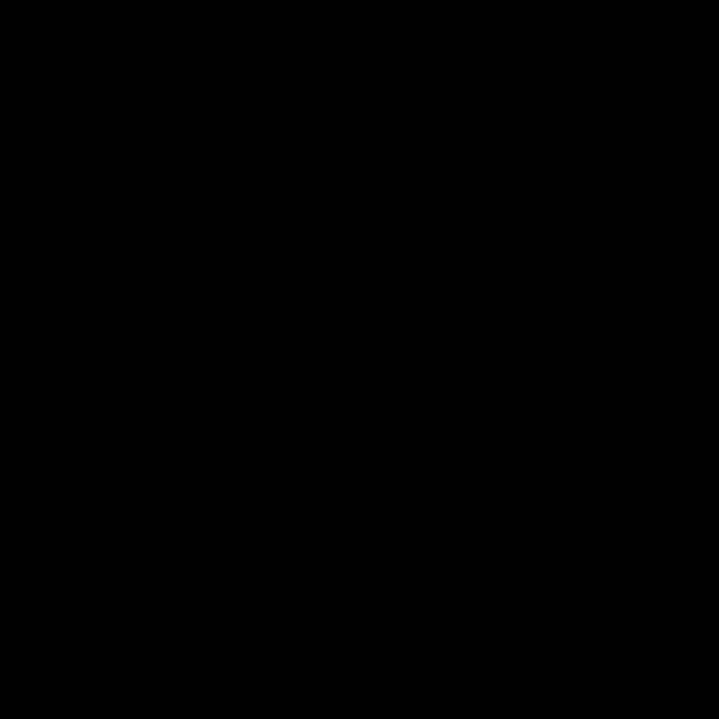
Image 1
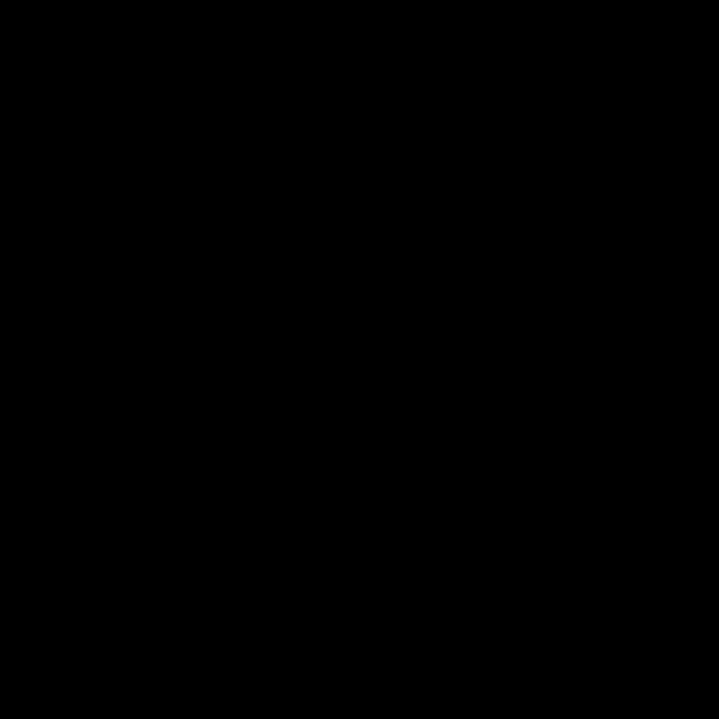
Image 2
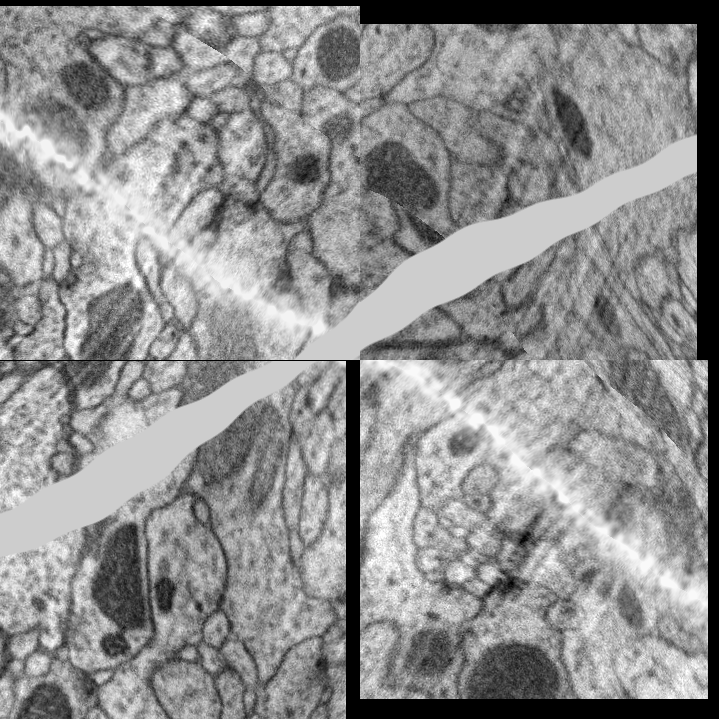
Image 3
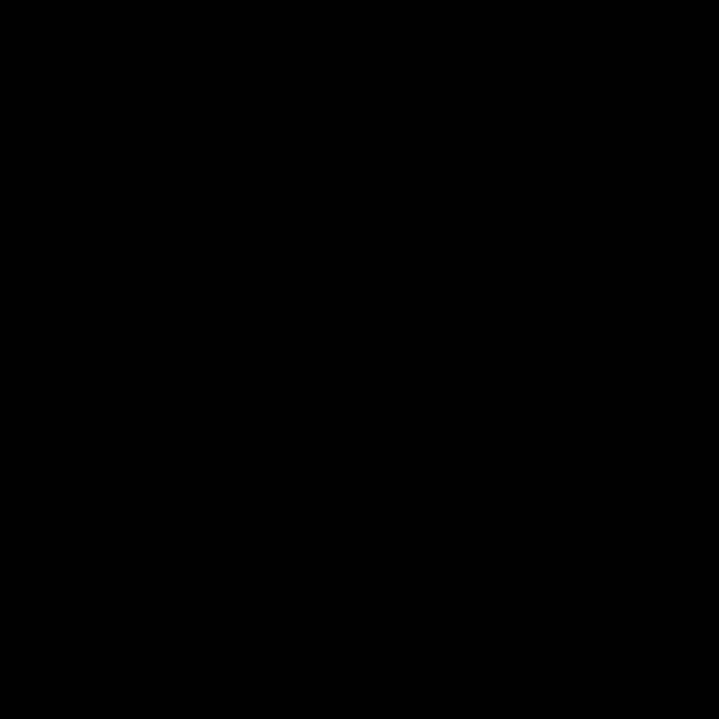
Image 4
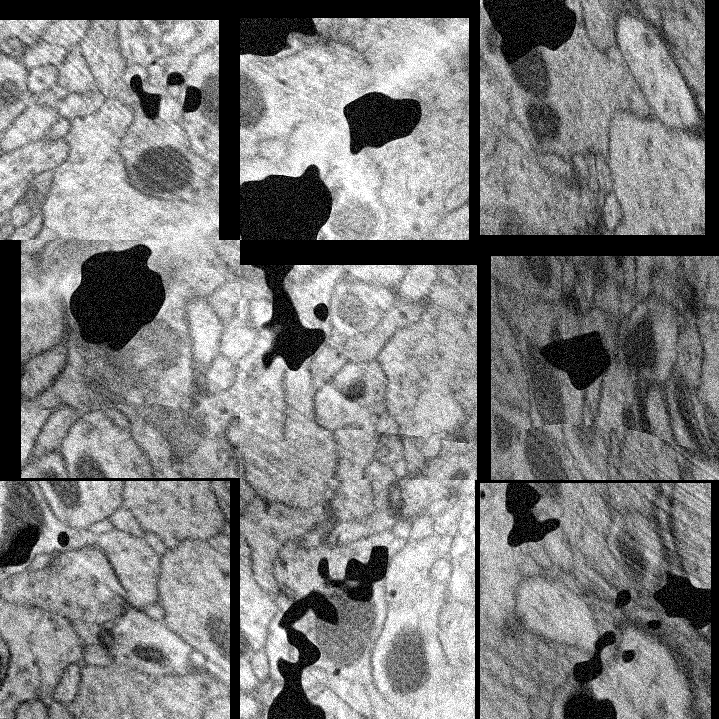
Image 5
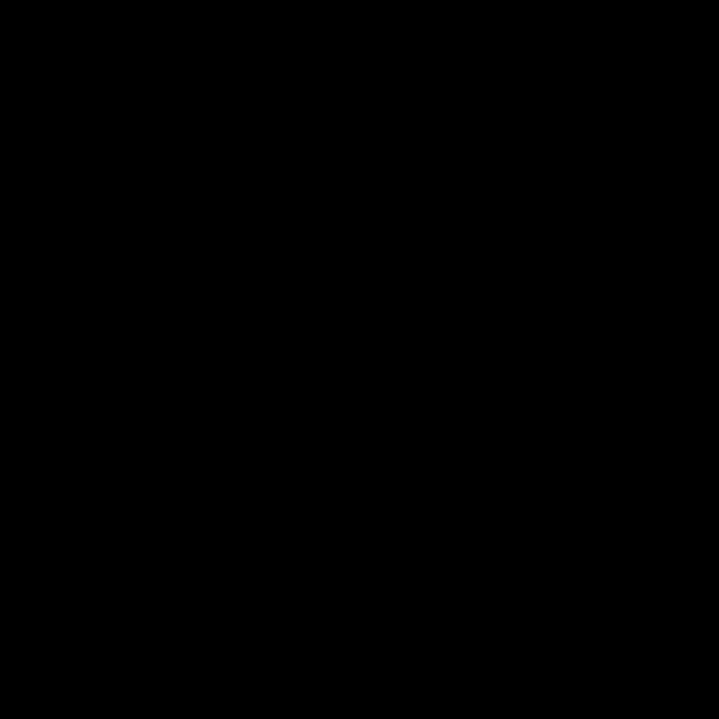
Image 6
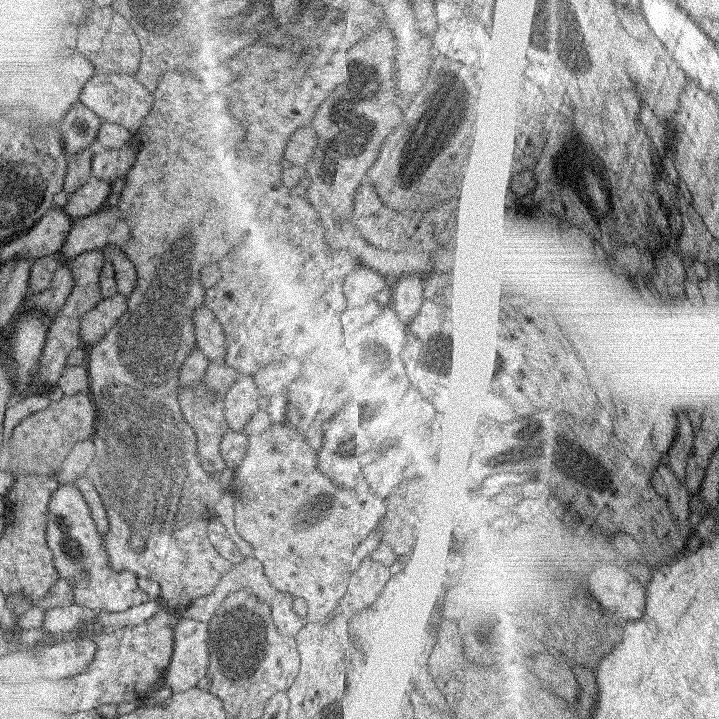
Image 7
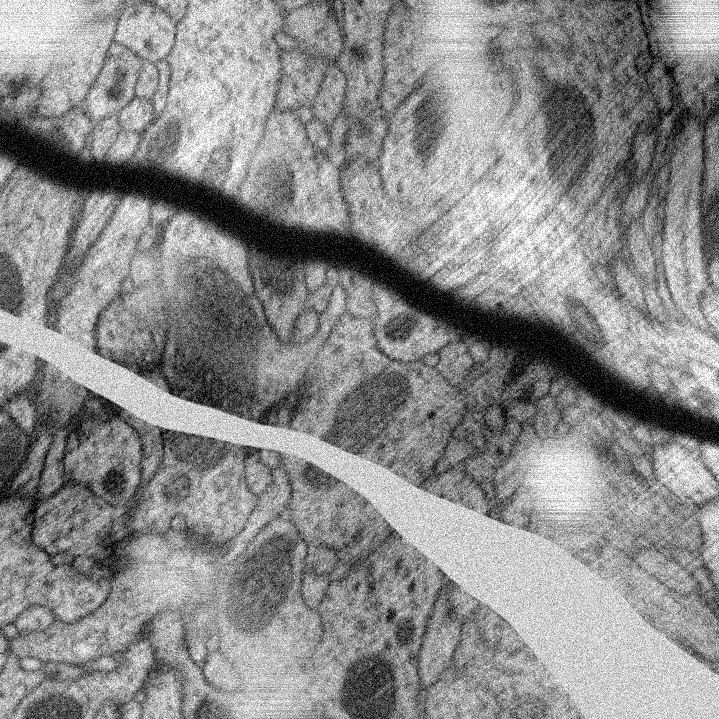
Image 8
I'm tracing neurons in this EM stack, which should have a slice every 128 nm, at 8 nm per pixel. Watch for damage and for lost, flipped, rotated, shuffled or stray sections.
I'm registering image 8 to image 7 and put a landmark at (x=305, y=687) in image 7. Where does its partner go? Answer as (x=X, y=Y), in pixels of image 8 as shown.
(x=325, y=657)

